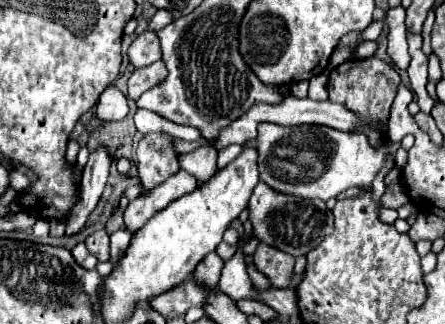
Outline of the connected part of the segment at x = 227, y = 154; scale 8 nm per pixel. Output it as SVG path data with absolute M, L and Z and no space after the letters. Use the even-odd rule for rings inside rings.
M231 145L218 154L217 170L222 169L225 165L229 164L237 155L243 150L241 145Z

